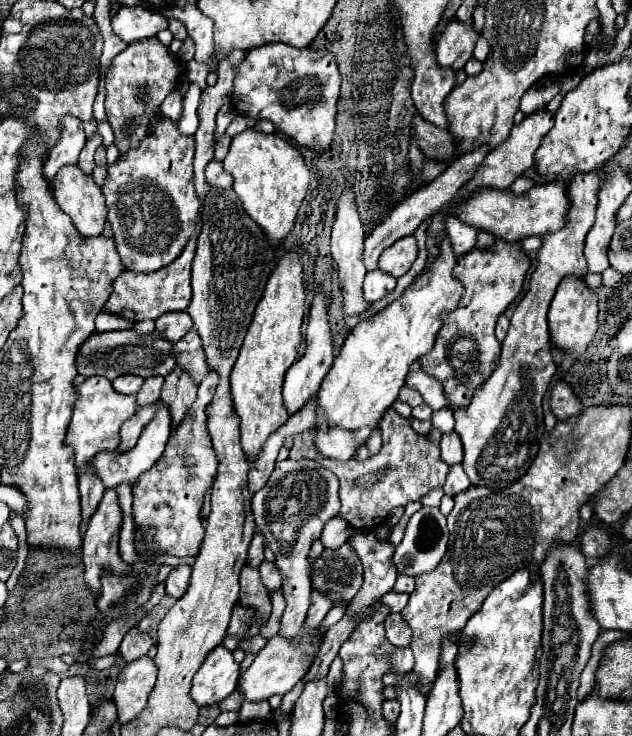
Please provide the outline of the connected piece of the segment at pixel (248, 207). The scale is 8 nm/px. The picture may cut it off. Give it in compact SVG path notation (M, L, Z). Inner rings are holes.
M246 129L232 137L230 151L224 159L224 169L234 177L234 191L244 211L260 225L270 241L270 247L280 245L294 227L296 213L308 191L310 171L296 147L292 147L280 135L264 135L254 129Z

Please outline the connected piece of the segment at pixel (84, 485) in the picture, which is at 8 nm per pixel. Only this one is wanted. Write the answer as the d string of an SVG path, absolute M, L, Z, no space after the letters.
M80 469L80 503L82 503L82 525L86 525L90 521L90 517L94 515L102 495L104 495L106 487L102 485L102 481L98 477L92 477L92 473L84 473L84 469Z

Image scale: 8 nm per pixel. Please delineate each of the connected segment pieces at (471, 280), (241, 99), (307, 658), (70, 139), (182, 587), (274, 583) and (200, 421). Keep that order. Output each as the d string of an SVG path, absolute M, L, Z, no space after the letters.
M496 241L488 249L472 249L460 257L456 265L456 277L460 277L464 285L460 305L456 311L444 317L444 325L436 337L434 349L426 353L424 359L420 359L422 371L444 385L444 393L452 411L464 409L476 389L496 369L500 343L494 337L494 325L498 315L504 313L506 307L522 291L528 267L530 259L522 253L522 249L508 247L508 243L504 241Z
M266 43L250 49L246 59L236 67L230 103L236 113L254 121L268 119L286 139L322 153L330 147L334 135L340 83L342 75L332 53L310 47L296 49L286 43Z
M314 629L312 633L300 633L300 641L284 641L284 637L274 635L272 639L268 639L266 647L256 653L252 665L240 675L236 689L250 703L266 701L272 695L286 695L306 675L312 657L318 651L318 645L318 629Z
M64 117L62 137L56 143L56 147L48 153L48 159L44 163L44 179L50 185L62 167L78 163L78 155L84 149L84 143L86 143L86 135L84 135L82 123L74 117Z
M180 565L168 575L166 593L170 597L174 597L174 599L180 599L180 597L184 597L188 585L190 585L190 567L188 565Z
M262 561L260 567L258 567L258 571L260 571L260 581L264 583L264 587L270 593L274 593L280 587L280 573L278 573L276 565L272 561Z
M214 369L202 379L198 389L198 399L190 411L190 417L182 421L176 429L174 437L170 437L166 451L156 461L152 469L142 473L132 489L134 503L132 515L136 527L148 529L156 527L156 549L164 549L168 555L196 555L204 537L204 527L200 521L200 509L204 501L204 493L212 479L216 477L216 455L210 443L210 435L206 431L206 413L204 407L212 401L218 387L218 373Z

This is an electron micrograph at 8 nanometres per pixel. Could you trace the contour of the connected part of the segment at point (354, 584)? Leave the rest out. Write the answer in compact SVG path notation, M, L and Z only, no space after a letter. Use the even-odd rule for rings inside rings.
M350 543L338 549L324 549L324 553L312 561L312 589L330 597L334 605L350 605L364 581L362 573L362 561Z

